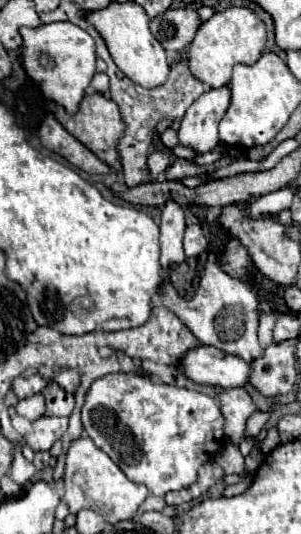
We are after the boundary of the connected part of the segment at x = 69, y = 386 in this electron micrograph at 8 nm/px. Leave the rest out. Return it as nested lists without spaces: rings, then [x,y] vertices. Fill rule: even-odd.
[[[62,369],[56,373],[56,379],[54,379],[62,389],[66,389],[68,393],[74,393],[78,383],[80,383],[80,375],[74,371],[74,369]]]

